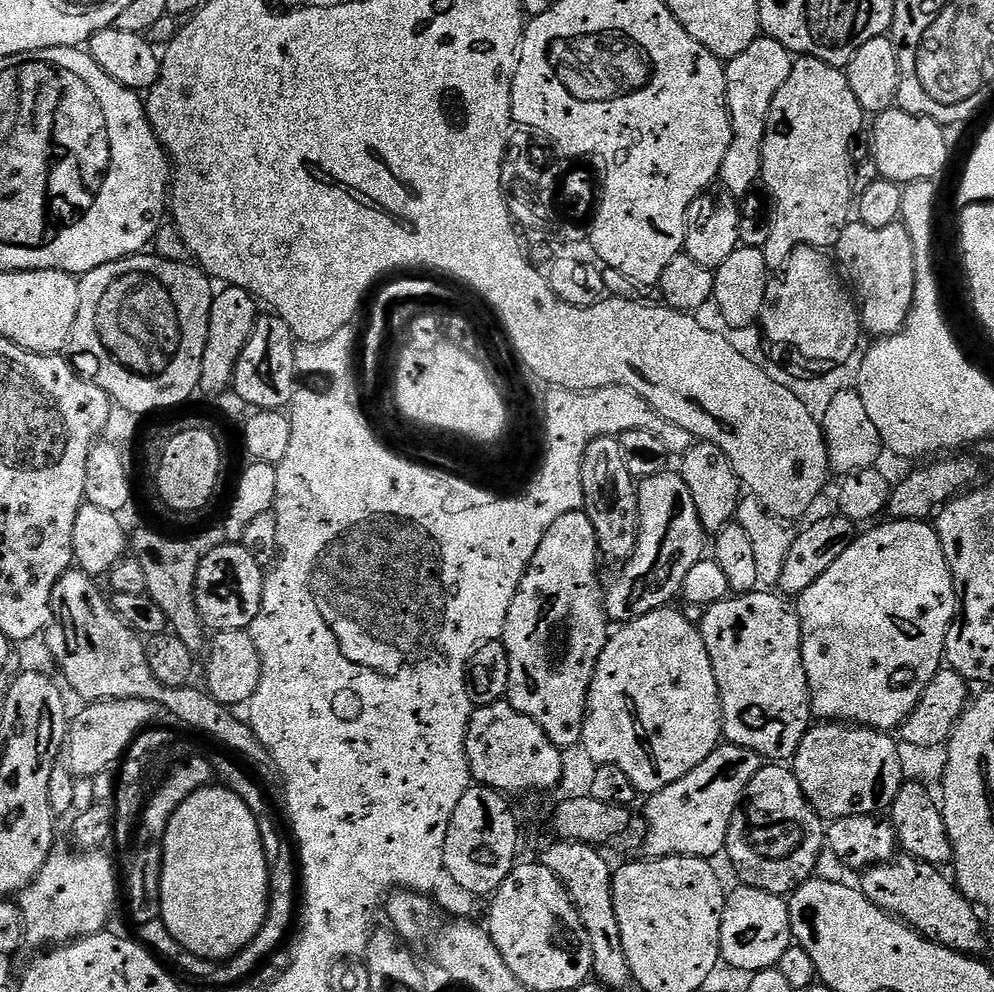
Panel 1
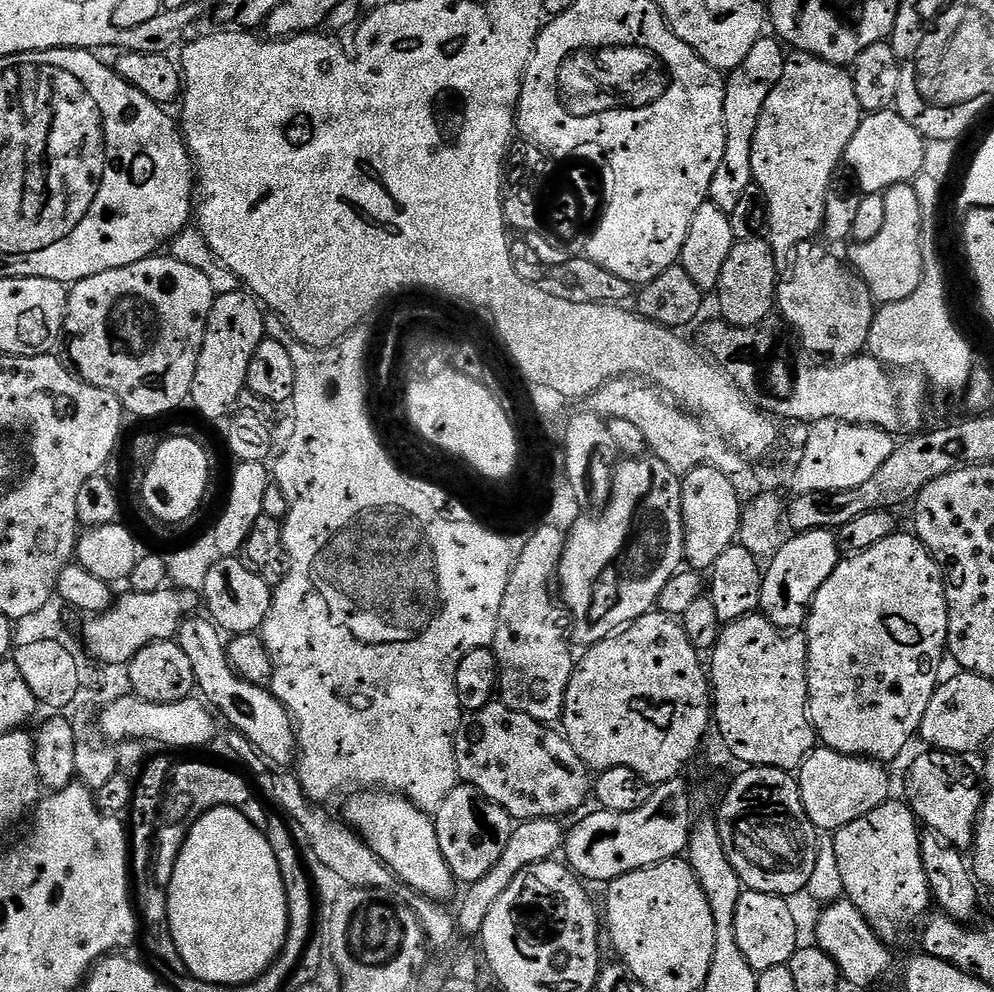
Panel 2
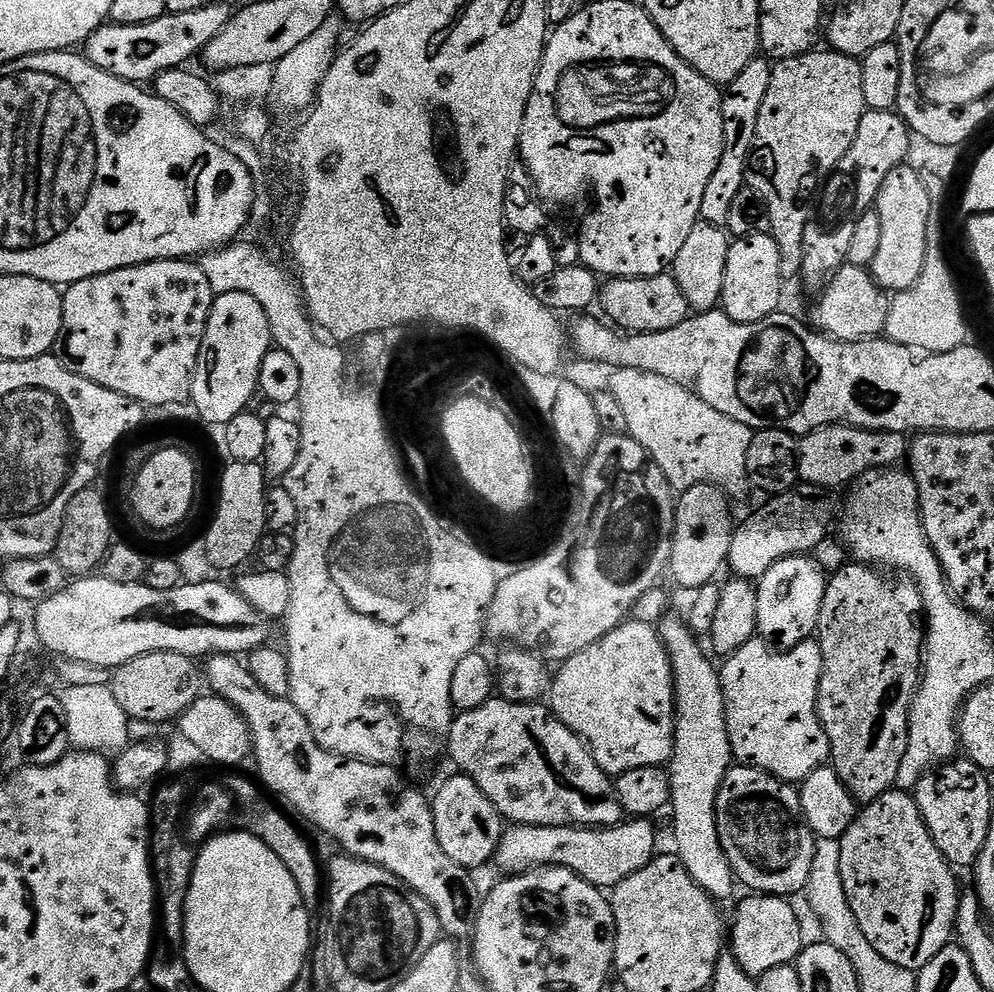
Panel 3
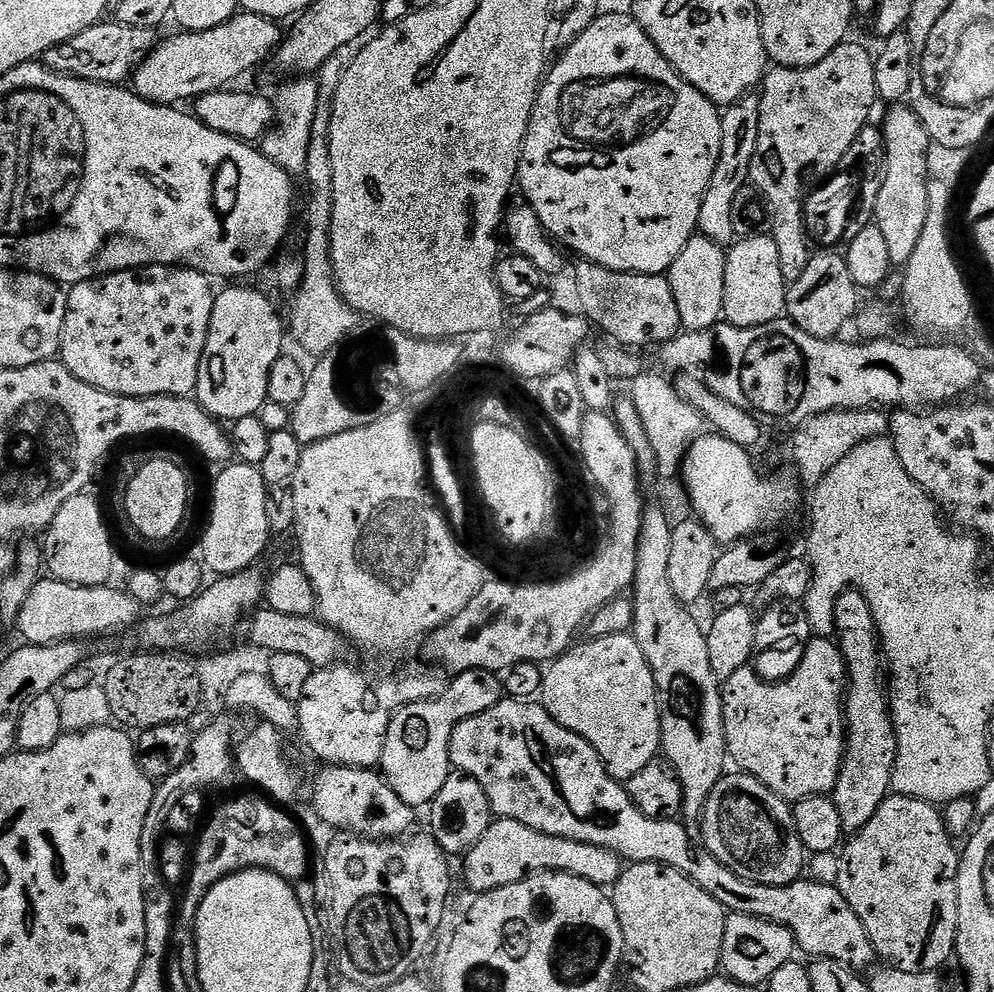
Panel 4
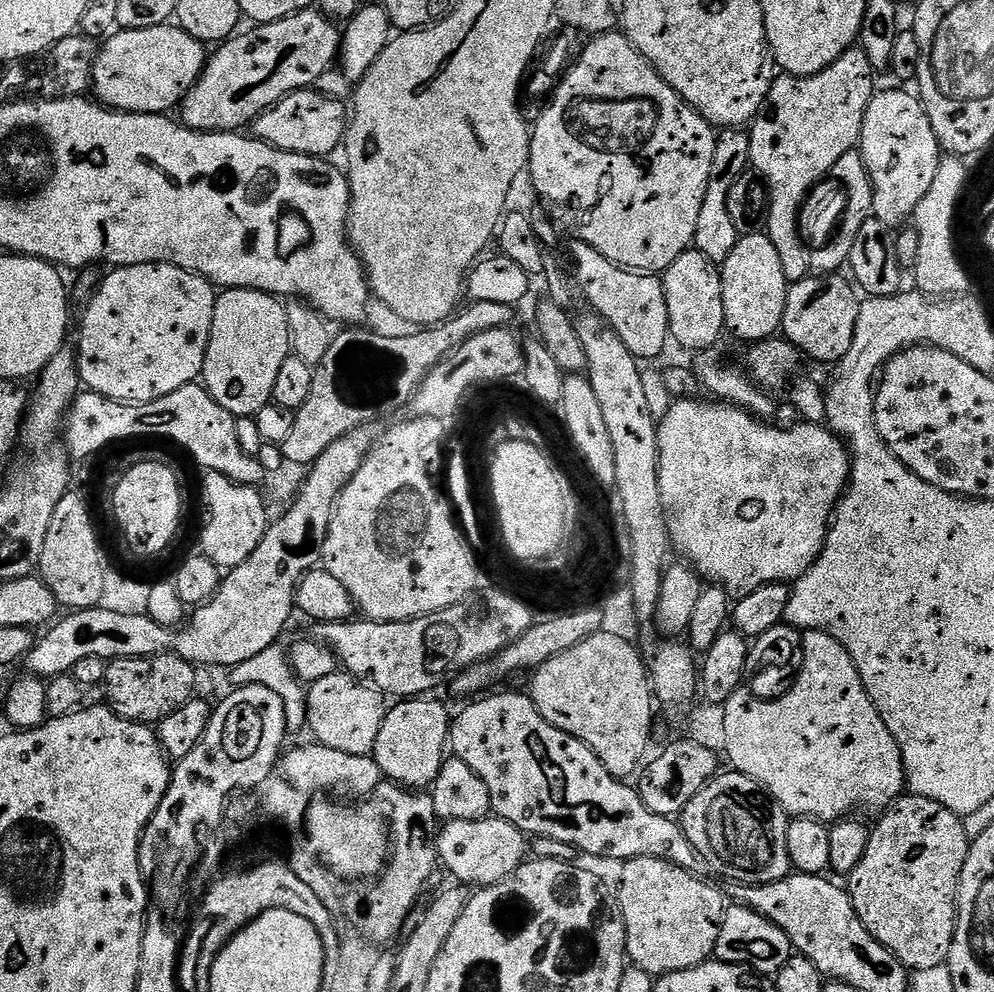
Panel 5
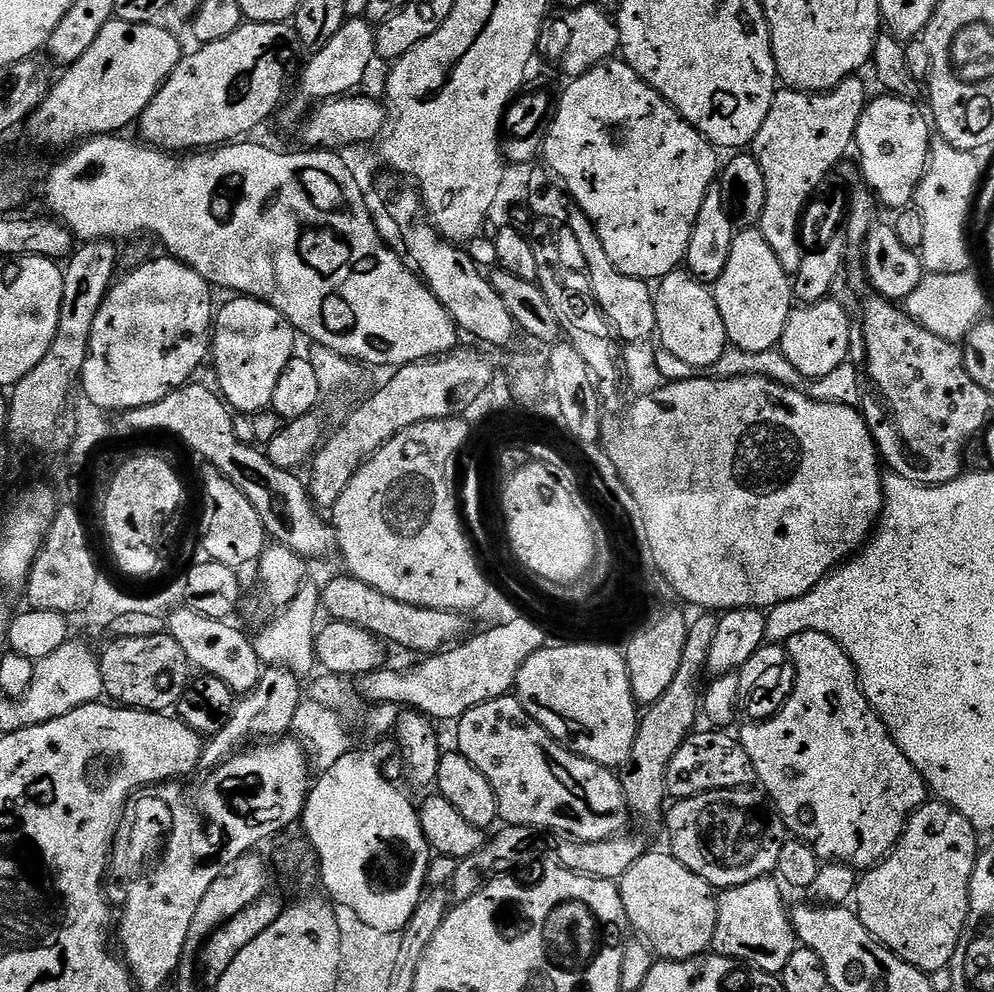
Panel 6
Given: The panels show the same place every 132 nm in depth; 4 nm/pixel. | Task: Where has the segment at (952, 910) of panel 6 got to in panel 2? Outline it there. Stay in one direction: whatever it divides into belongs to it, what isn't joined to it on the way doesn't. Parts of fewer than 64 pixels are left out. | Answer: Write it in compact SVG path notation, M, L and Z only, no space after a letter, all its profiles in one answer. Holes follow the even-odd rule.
M888 799L882 806L878 806L878 810L862 814L858 822L842 826L834 834L834 854L838 854L838 871L842 873L842 886L847 903L854 905L861 912L868 925L885 942L892 942L899 932L906 931L911 924L919 925L925 919L929 911L928 904L930 905L932 900L926 870L922 866L921 825L907 803L903 799L896 799Z

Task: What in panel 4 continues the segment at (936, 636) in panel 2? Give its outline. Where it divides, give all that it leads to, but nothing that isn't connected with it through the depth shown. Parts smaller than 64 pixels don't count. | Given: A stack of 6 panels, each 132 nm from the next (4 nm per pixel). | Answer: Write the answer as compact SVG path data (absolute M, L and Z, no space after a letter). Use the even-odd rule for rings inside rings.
M849 590L836 599L836 632L840 652L848 664L848 686L844 702L846 743L844 760L836 786L830 793L845 833L855 834L878 814L878 806L892 792L892 775L898 754L896 731L892 725L890 696L886 691L886 672L882 667L882 645L868 599Z

